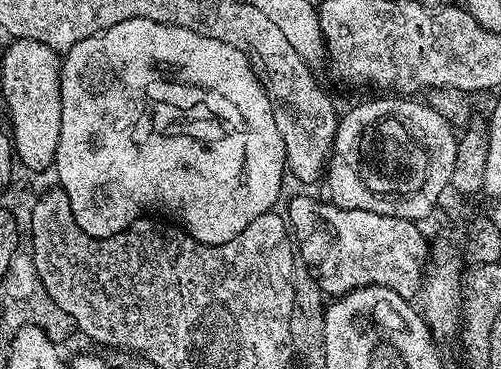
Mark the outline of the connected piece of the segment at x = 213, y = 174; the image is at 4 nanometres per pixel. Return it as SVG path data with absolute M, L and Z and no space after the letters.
M146 19L121 21L121 25L113 25L113 29L93 37L85 37L85 41L77 41L77 45L73 45L73 49L69 49L62 56L61 141L57 141L57 157L53 168L58 186L62 187L65 197L69 197L69 205L73 209L77 225L82 231L89 233L89 237L108 239L139 219L155 216L170 217L198 243L210 247L225 245L225 241L233 241L233 237L237 237L237 233L241 233L245 225L257 221L257 217L268 214L283 191L287 158L281 133L277 133L277 121L273 121L269 97L253 73L245 53L241 53L241 49L233 49L233 45L225 45L225 41L213 41L213 37L201 37L193 33L193 29L181 29L168 23L158 24L154 28L155 39L163 43L159 47L160 61L168 63L179 79L163 79L161 72L147 71L147 30L149 24Z

